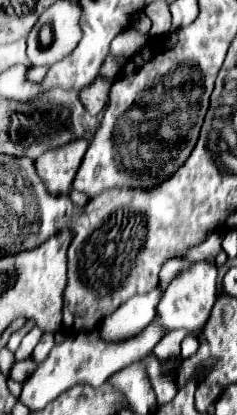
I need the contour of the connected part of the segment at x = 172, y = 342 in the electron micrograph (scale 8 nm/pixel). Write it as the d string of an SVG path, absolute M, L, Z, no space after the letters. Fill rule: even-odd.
M170 331L162 343L158 343L158 347L152 351L158 359L166 359L170 355L180 355L180 343L182 339L188 335L188 331Z

